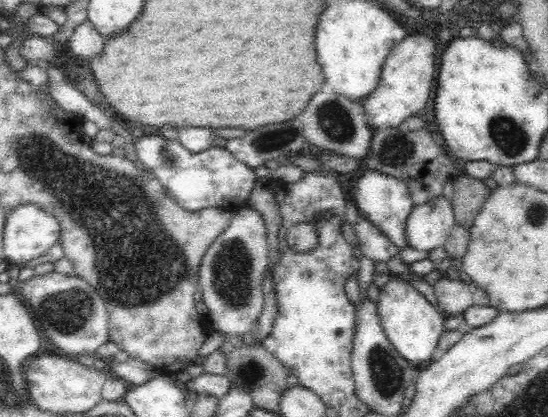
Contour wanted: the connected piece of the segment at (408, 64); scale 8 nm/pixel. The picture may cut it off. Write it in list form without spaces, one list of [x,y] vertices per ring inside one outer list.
[[[409,35],[389,52],[379,73],[379,83],[359,101],[374,130],[385,126],[397,127],[408,117],[416,115],[429,101],[429,89],[435,79],[435,39],[427,35]]]

